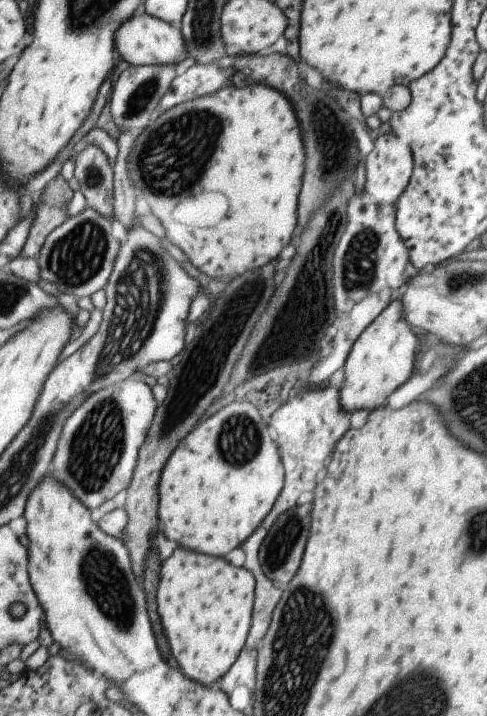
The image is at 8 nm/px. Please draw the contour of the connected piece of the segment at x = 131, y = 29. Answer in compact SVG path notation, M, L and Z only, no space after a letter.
M147 10L126 20L126 23L118 28L114 39L119 58L123 58L131 65L177 64L188 56L186 40L182 35L181 27L161 20L148 13Z

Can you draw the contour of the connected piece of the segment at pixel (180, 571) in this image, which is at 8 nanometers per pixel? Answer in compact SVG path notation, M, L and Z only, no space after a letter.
M177 548L165 562L159 586L159 610L163 616L165 632L173 646L173 654L188 677L208 686L234 667L250 635L256 587L257 578L251 569L233 566L223 557Z

